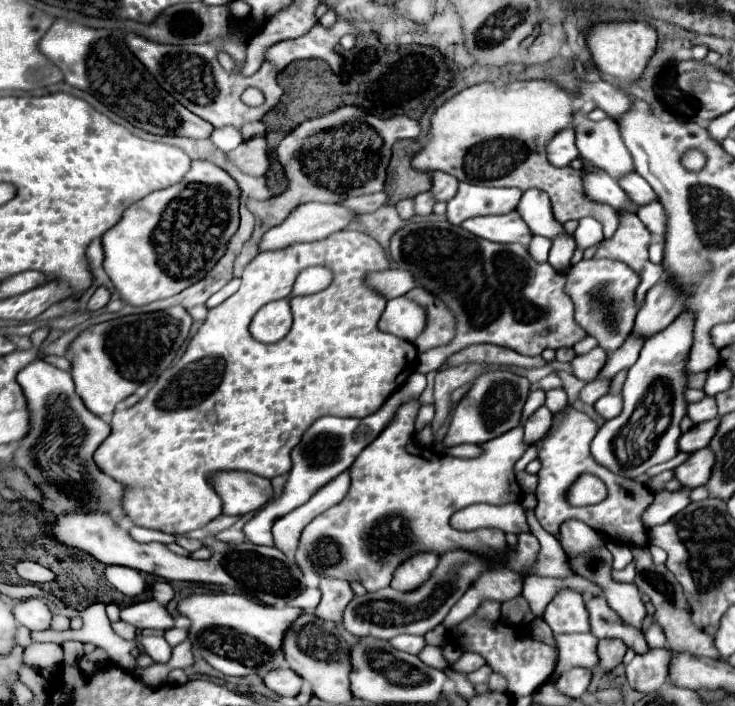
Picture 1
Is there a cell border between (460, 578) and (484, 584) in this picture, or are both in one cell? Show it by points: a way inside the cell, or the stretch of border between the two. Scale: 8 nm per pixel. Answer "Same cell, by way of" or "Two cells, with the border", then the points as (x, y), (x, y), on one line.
Two cells, with the border (439, 557), (452, 550), (462, 549), (481, 556), (487, 562), (487, 568), (470, 584), (468, 590), (452, 606), (447, 616)

